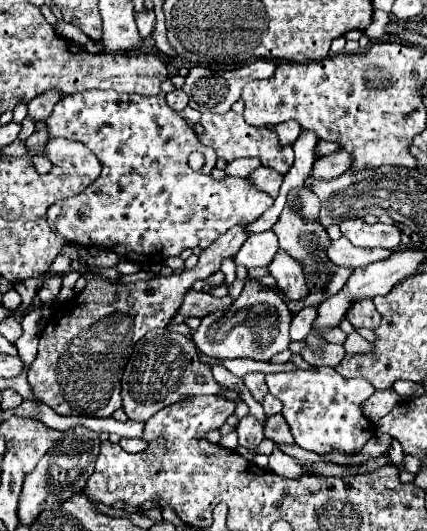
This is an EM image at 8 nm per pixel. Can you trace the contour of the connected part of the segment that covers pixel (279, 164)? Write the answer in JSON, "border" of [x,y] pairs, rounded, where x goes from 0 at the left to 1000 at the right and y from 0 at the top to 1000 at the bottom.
{"border":[[[550,209],[536,213],[475,213],[471,217],[471,235],[475,235],[475,250],[466,254],[466,266],[485,277],[499,277],[508,284],[513,299],[527,303],[546,303],[560,296],[607,296],[616,311],[649,318],[653,326],[672,326],[677,315],[686,311],[686,277],[658,277],[649,250],[630,247],[625,239],[588,239],[569,217],[555,217]]]}

